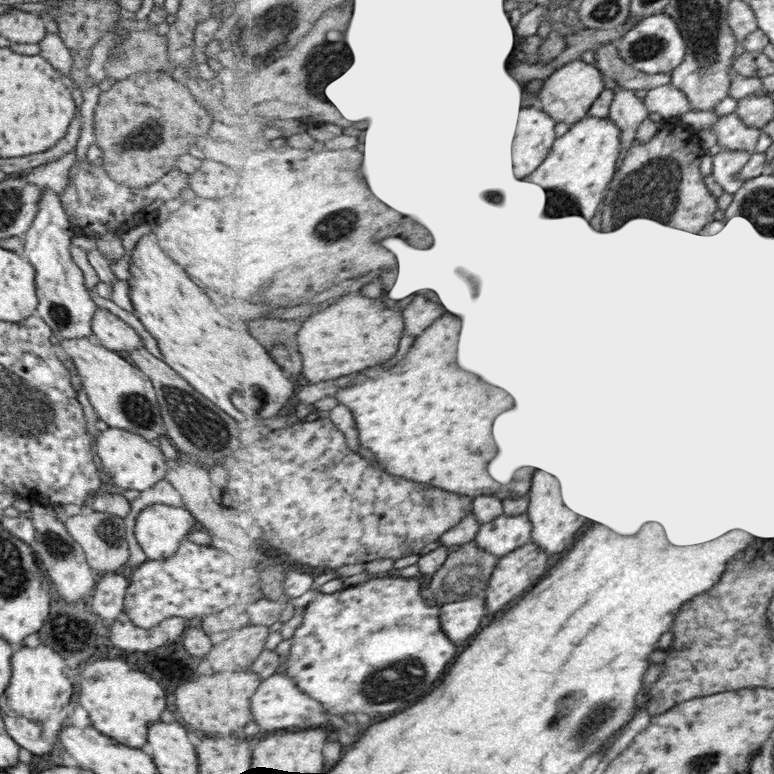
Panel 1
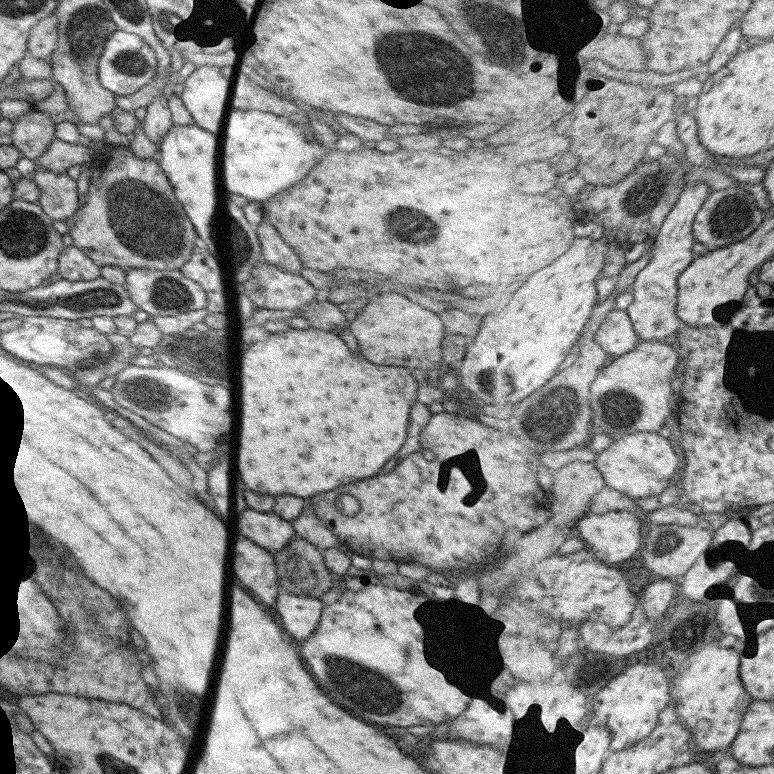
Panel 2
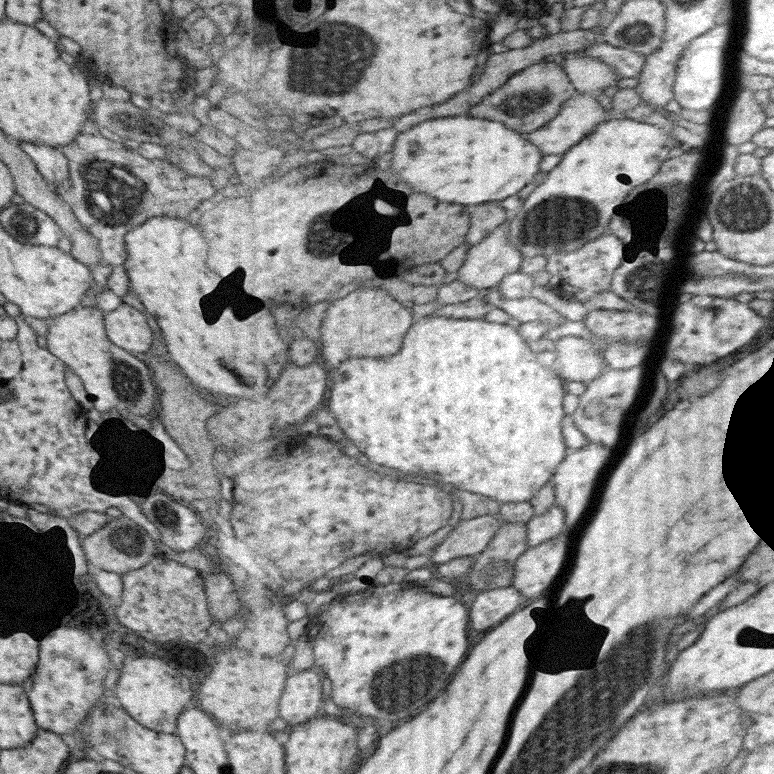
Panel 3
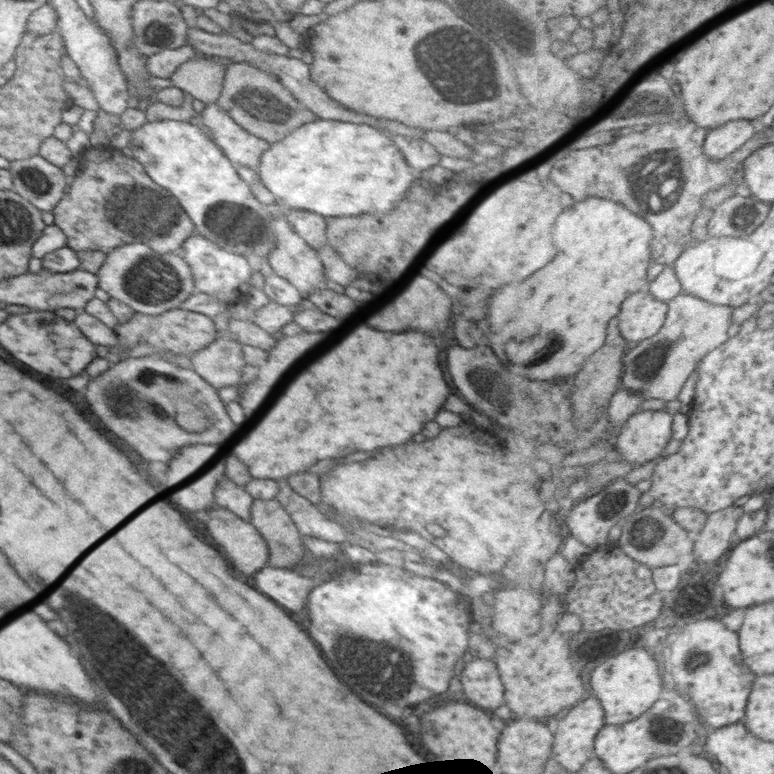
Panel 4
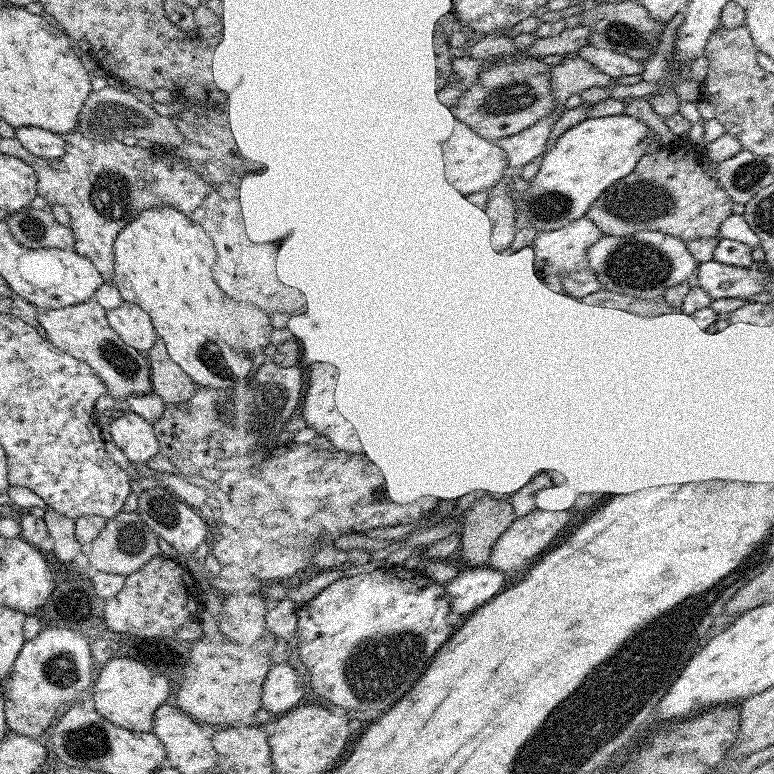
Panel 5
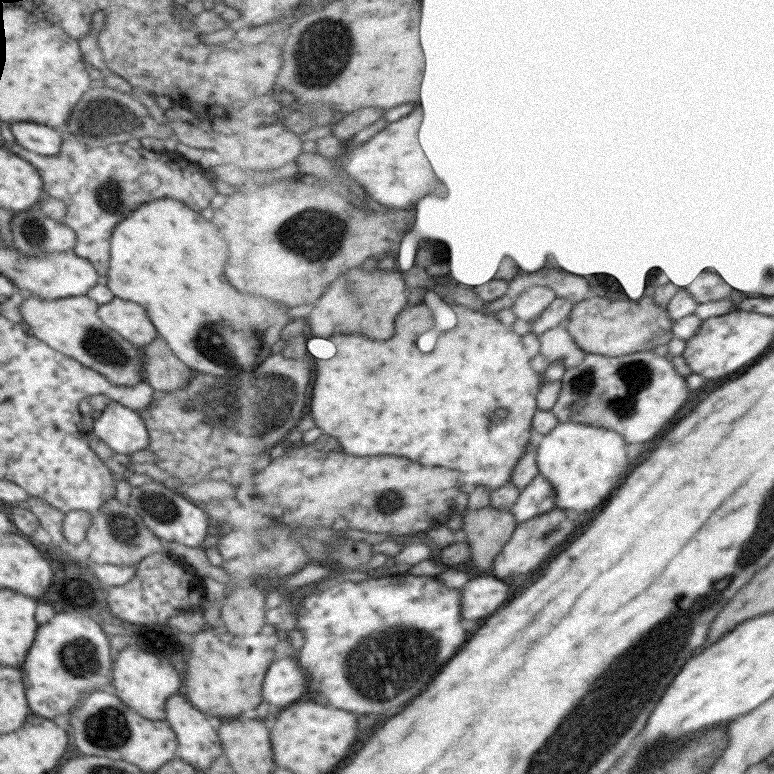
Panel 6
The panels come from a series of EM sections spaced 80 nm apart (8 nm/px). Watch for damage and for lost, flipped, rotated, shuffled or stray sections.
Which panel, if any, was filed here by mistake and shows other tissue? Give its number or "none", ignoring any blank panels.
none

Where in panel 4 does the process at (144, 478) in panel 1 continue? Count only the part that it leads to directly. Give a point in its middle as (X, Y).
(644, 437)

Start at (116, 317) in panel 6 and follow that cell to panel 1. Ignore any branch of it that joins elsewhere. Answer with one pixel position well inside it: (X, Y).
(110, 331)

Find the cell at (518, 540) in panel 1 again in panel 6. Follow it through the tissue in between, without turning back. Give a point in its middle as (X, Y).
(540, 498)

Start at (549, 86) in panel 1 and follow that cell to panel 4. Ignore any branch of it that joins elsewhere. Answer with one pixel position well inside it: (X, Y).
(240, 149)

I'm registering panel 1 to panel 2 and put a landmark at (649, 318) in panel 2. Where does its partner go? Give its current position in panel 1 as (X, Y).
(72, 308)

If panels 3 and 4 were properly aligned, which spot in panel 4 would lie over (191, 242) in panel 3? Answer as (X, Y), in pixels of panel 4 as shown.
(578, 228)

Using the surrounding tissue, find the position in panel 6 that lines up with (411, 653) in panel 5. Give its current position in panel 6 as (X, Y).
(420, 658)

